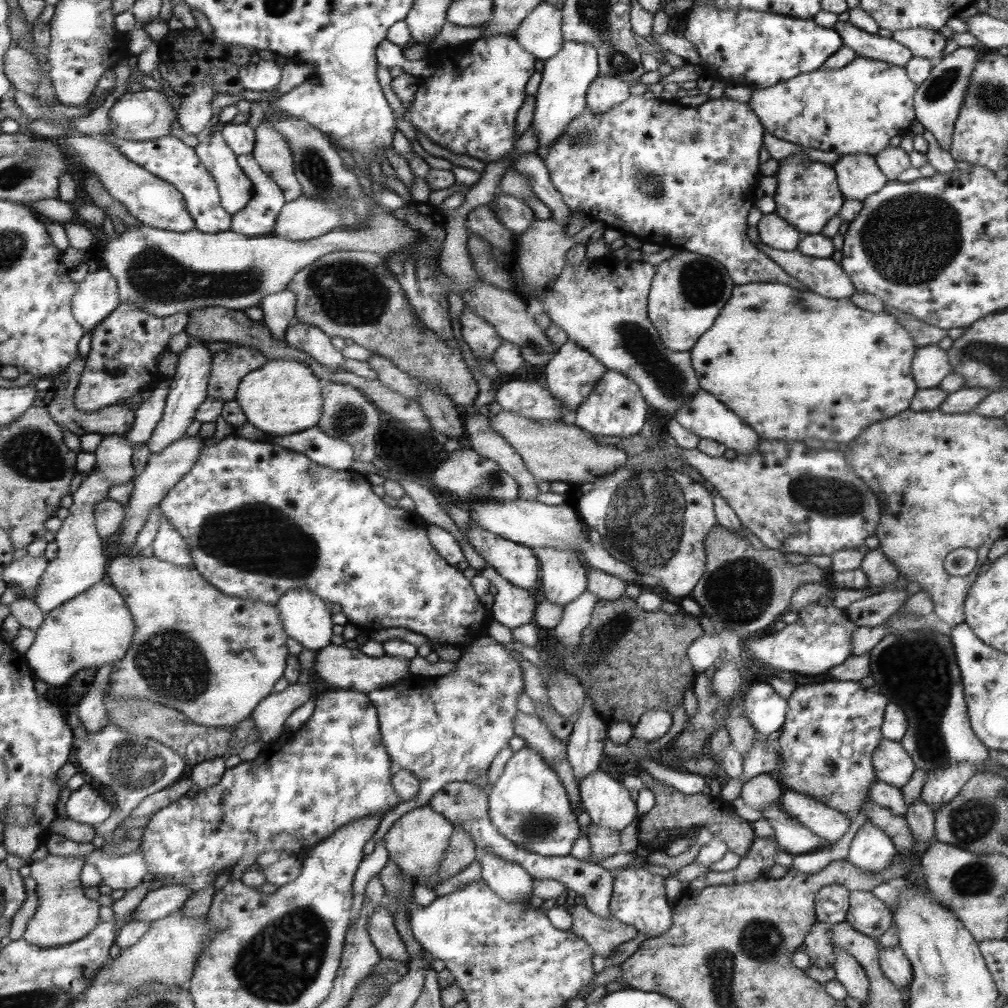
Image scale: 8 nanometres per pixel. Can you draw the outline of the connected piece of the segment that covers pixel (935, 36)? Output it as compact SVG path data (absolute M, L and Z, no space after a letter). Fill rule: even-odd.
M911 28L897 30L893 38L899 44L905 45L915 57L923 57L932 60L934 63L943 58L947 37L935 30L924 28Z

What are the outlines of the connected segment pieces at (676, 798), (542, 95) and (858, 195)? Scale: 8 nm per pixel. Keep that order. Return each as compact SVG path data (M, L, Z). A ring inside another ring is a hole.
M641 772L638 776L643 781L645 789L654 795L655 805L647 814L641 816L636 830L638 844L648 848L650 852L664 851L666 846L678 836L692 832L694 829L700 831L703 828L709 831L713 837L722 840L729 852L733 852L739 857L743 857L751 846L754 838L751 824L743 818L739 818L727 802L701 793L695 795L680 794L677 790L653 780L645 772Z
M563 41L555 56L544 60L541 80L534 94L533 114L530 128L534 130L537 141L535 153L547 151L576 116L586 110L586 94L590 84L598 78L597 51L593 45Z
M844 155L832 167L837 173L839 192L845 200L865 202L889 182L873 155Z

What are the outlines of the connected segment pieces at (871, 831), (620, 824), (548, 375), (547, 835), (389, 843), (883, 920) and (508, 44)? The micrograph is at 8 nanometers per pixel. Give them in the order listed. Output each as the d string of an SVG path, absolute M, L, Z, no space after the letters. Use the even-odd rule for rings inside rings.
M868 821L855 832L846 854L846 860L863 872L883 872L896 855L893 841L878 826Z
M601 769L579 780L580 804L591 824L621 831L635 818L635 804L627 790Z
M566 340L565 344L556 350L556 355L548 360L543 368L542 381L553 395L563 402L563 409L567 413L575 413L581 401L585 401L596 386L597 381L605 374L606 368L594 357L577 346L573 340Z
M524 747L513 753L488 795L490 821L494 828L517 848L548 857L567 856L573 841L581 834L558 774L534 749Z
M427 804L415 808L402 815L386 832L384 847L388 852L388 860L392 860L405 875L419 879L436 876L453 831L451 822L441 813L435 813Z
M871 891L848 892L848 911L844 921L861 934L874 940L890 927L892 912Z
M510 35L493 36L492 39L479 37L477 40L468 41L465 43L465 53L461 51L461 54L463 57L457 58L455 66L452 60L447 59L444 68L438 64L436 72L429 78L415 77L417 90L404 120L408 120L414 128L423 132L434 144L453 154L465 154L488 163L504 154L512 153L512 142L517 138L517 112L526 98L524 86L529 76L534 73L536 58Z

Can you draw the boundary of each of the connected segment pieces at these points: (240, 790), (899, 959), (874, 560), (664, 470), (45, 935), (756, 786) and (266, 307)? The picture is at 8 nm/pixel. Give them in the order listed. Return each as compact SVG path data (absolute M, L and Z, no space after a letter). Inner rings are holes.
M336 689L332 692L327 691L319 694L319 696L315 697L313 704L312 714L298 730L295 732L287 731L281 734L279 740L265 745L264 751L254 760L240 762L235 767L227 768L221 780L215 786L205 788L205 790L198 790L192 799L184 795L179 800L172 802L169 806L165 806L165 808L161 808L161 810L153 812L149 816L147 824L143 826L138 848L140 848L144 860L146 872L153 874L153 881L159 881L163 885L183 885L189 891L188 898L195 897L197 893L203 891L203 889L207 889L207 886L215 881L217 873L221 872L223 868L235 866L241 856L259 854L272 850L273 852L283 851L303 857L315 843L327 840L335 831L342 828L343 825L347 825L363 817L375 817L379 813L383 813L384 816L387 811L391 811L395 807L395 804L399 802L399 798L395 794L393 779L391 778L391 772L389 772L390 756L382 744L377 709L371 703L366 693L363 691L355 692L352 690Z
M879 944L877 947L877 962L882 975L899 990L905 986L910 986L913 982L912 968L910 962L907 962L907 957L902 948L899 948L898 945L889 948L881 947Z
M878 548L869 550L869 553L864 555L859 568L866 573L866 578L869 578L865 587L871 590L888 586L900 576L897 567Z
M639 464L637 467L634 466L633 468L619 468L602 478L595 479L594 482L595 486L591 492L584 495L576 495L576 503L574 505L585 528L592 528L595 532L598 532L601 539L601 547L603 547L607 553L611 554L615 560L630 565L630 567L634 569L634 572L637 572L639 575L649 574L649 576L657 578L657 580L659 580L657 586L662 596L669 594L669 596L673 596L676 599L689 596L690 592L694 590L695 583L698 582L705 570L706 546L704 540L707 534L711 532L711 529L714 528L713 524L715 524L715 518L713 518L714 506L711 506L712 496L709 496L709 491L705 490L705 487L699 486L699 483L695 481L694 477L687 476L686 473L683 473L681 470L668 469L665 465L659 466L657 464Z
M47 854L31 867L30 876L37 882L39 906L37 914L28 923L25 940L41 948L60 947L85 939L101 924L101 904L86 896L82 886L82 870L86 865L83 856Z
M761 774L747 780L741 786L741 797L745 804L753 811L765 810L767 804L777 801L783 795L785 790L782 786L769 774Z
M289 290L263 296L256 306L263 311L262 320L273 341L283 341L286 329L294 322L295 297Z

